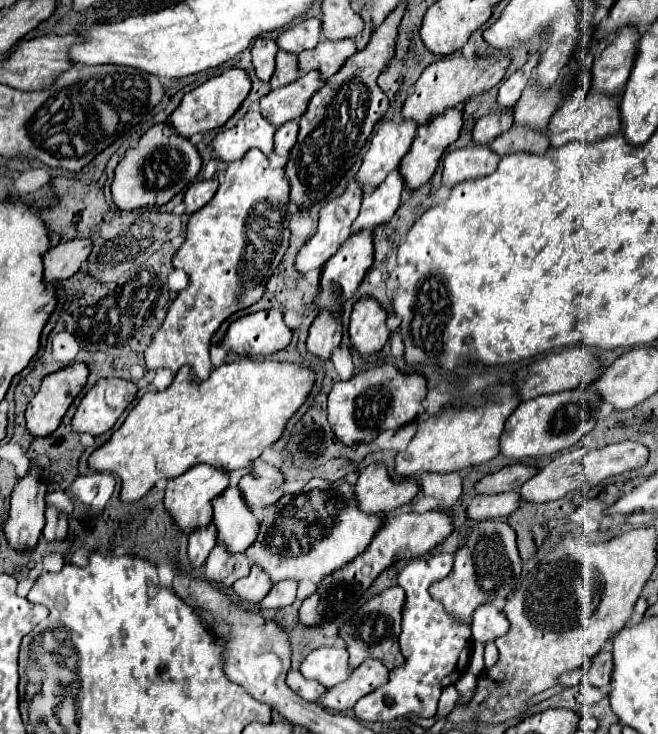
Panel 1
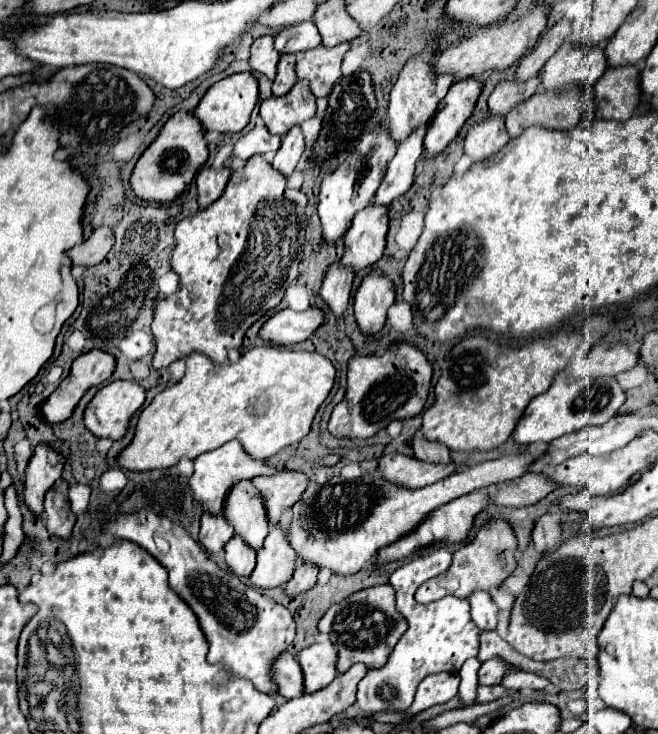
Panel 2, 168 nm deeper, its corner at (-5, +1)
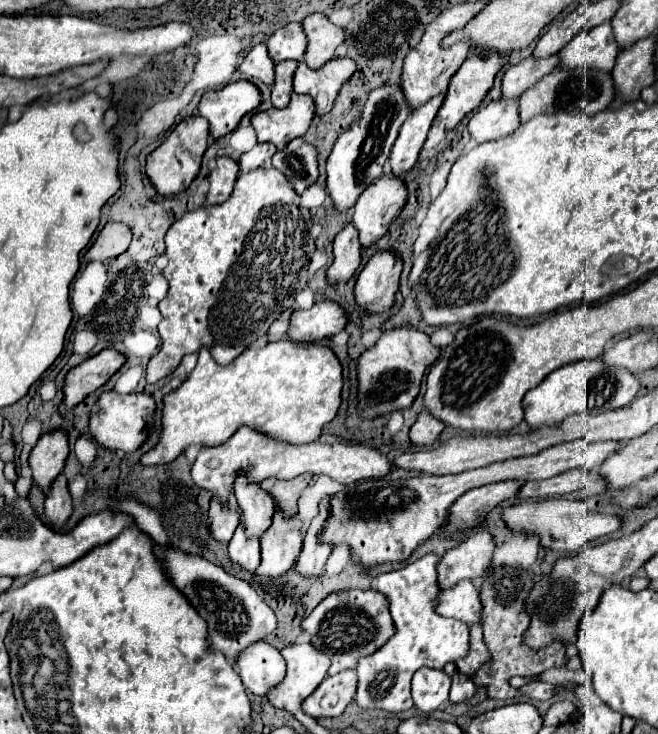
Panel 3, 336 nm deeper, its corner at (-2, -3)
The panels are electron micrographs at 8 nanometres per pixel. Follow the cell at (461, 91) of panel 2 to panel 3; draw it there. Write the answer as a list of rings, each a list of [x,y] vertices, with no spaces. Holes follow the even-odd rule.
[[[467,56],[457,74],[449,82],[449,90],[437,122],[443,120],[447,128],[455,128],[471,110],[475,110],[485,94],[491,90],[497,72],[507,64],[505,56]]]

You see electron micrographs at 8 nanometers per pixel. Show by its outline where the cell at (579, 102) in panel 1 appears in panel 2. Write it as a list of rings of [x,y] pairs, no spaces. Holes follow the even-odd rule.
[[[608,68],[604,76],[594,85],[595,103],[600,116],[596,118],[608,118],[608,120],[628,120],[634,112],[634,108],[640,104],[640,88],[638,88],[638,68]]]

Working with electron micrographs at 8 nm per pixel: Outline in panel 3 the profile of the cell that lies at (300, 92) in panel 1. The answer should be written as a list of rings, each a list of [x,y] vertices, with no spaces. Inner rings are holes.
[[[293,94],[287,108],[271,108],[251,116],[251,126],[257,132],[259,142],[271,142],[279,150],[285,148],[293,138],[307,132],[315,114],[313,100],[309,96]]]

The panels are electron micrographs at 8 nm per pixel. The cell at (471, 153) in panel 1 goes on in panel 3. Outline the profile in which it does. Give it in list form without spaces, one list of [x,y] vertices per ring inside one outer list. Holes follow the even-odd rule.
[[[501,98],[497,102],[489,102],[477,108],[469,122],[469,134],[477,142],[487,142],[509,136],[519,128],[519,124],[519,102]]]

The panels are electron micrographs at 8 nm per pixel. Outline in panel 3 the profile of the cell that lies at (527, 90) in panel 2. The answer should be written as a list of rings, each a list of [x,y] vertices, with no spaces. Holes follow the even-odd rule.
[[[557,54],[537,60],[529,56],[519,64],[511,66],[503,76],[503,98],[519,98],[527,88],[531,88],[537,80],[547,76],[557,68]]]

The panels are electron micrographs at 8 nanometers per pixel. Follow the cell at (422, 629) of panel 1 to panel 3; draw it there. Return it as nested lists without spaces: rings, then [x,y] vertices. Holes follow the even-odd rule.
[[[427,554],[405,568],[375,576],[375,590],[389,600],[389,614],[395,624],[395,634],[373,656],[357,662],[357,704],[361,708],[379,708],[385,712],[401,712],[413,708],[411,676],[421,666],[445,666],[467,654],[469,626],[465,622],[443,618],[433,610],[437,586],[437,556]]]

